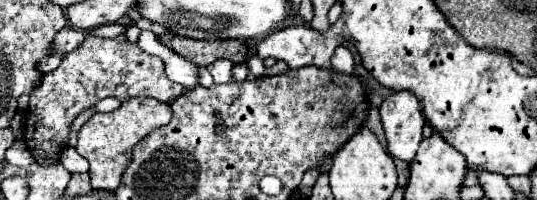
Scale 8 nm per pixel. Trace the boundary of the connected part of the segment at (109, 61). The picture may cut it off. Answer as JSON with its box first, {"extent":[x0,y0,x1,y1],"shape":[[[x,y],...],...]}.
{"extent":[23,33,185,159],"shape":[[[125,33],[113,39],[87,37],[87,41],[69,53],[55,71],[43,75],[41,85],[33,89],[25,113],[23,139],[37,159],[45,155],[57,159],[67,147],[69,123],[97,101],[105,97],[117,97],[121,101],[129,97],[155,97],[169,103],[181,97],[181,93],[185,93],[185,87],[167,79],[163,61],[139,49],[137,43],[127,41]]]}

